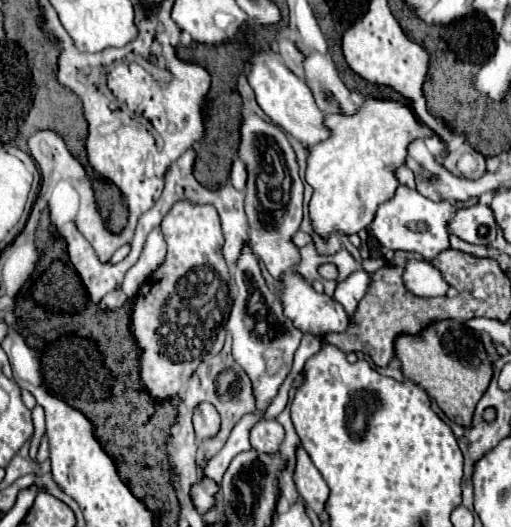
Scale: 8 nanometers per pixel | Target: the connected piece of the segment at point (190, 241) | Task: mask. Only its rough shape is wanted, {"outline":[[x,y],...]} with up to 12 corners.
{"outline":[[176,202],[132,332],[154,400],[182,390],[234,302],[212,204]]}

